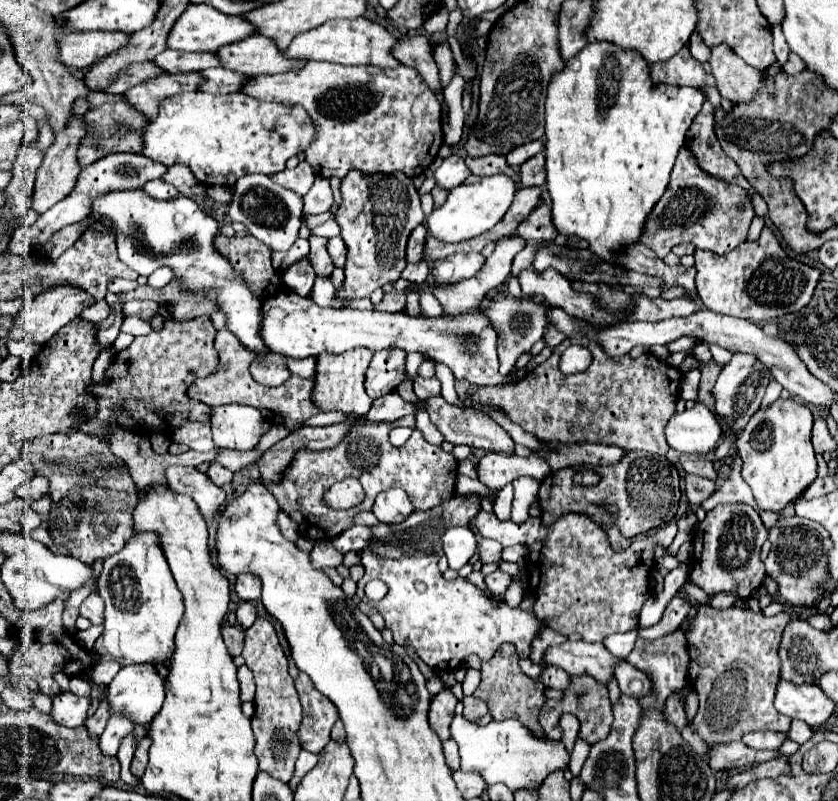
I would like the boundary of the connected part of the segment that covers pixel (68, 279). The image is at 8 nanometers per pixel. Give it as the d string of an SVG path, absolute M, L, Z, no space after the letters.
M87 229L79 241L67 249L57 263L49 263L49 261L41 261L37 265L37 275L35 275L35 293L41 293L43 289L51 287L51 285L79 285L85 291L89 291L95 301L101 301L107 293L107 283L113 277L121 277L121 279L129 279L135 281L139 275L129 269L127 265L123 265L117 257L117 247L115 247L115 235L107 233L107 231L97 231L97 229Z

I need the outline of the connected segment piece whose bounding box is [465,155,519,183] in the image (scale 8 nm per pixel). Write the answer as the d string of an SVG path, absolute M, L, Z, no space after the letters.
M503 155L465 157L465 165L471 169L473 175L495 175L495 173L505 173L505 175L511 175L511 177L519 183L517 173L505 163L505 157L503 157Z

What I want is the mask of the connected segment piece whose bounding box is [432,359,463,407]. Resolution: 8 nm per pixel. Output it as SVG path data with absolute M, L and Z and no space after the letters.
M432 359L435 363L436 377L441 382L441 396L447 401L447 403L453 403L453 405L459 405L463 407L463 401L457 397L455 393L455 377L452 371L444 364Z

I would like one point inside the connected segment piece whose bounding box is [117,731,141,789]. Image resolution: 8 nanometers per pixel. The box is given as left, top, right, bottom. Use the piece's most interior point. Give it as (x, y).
(125, 754)

